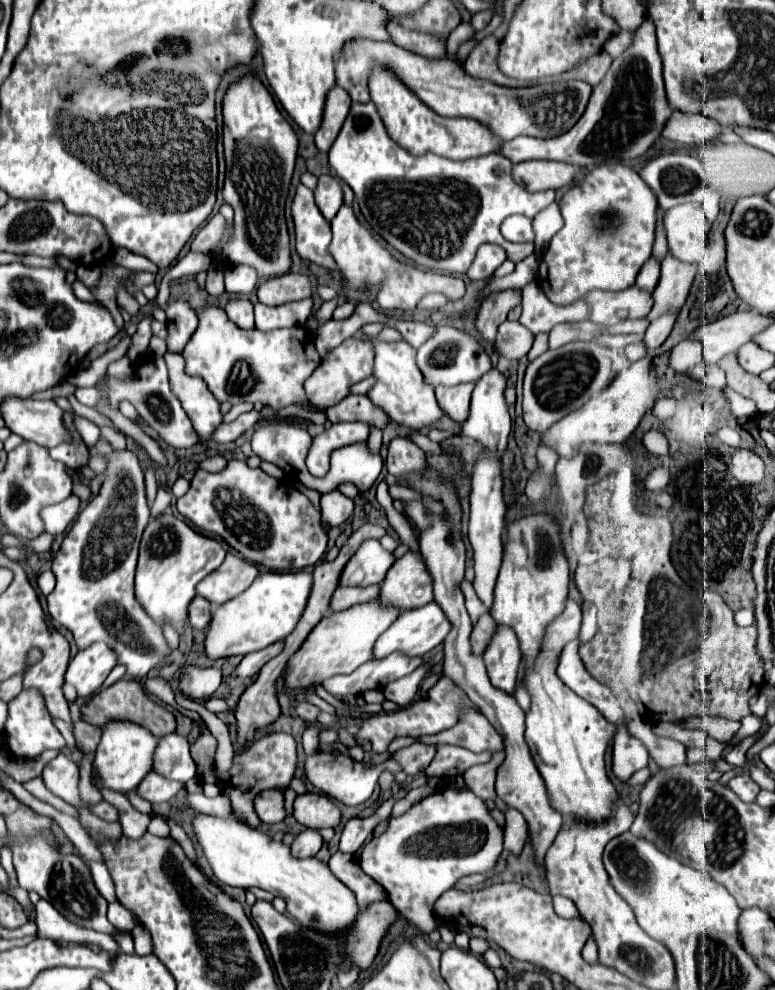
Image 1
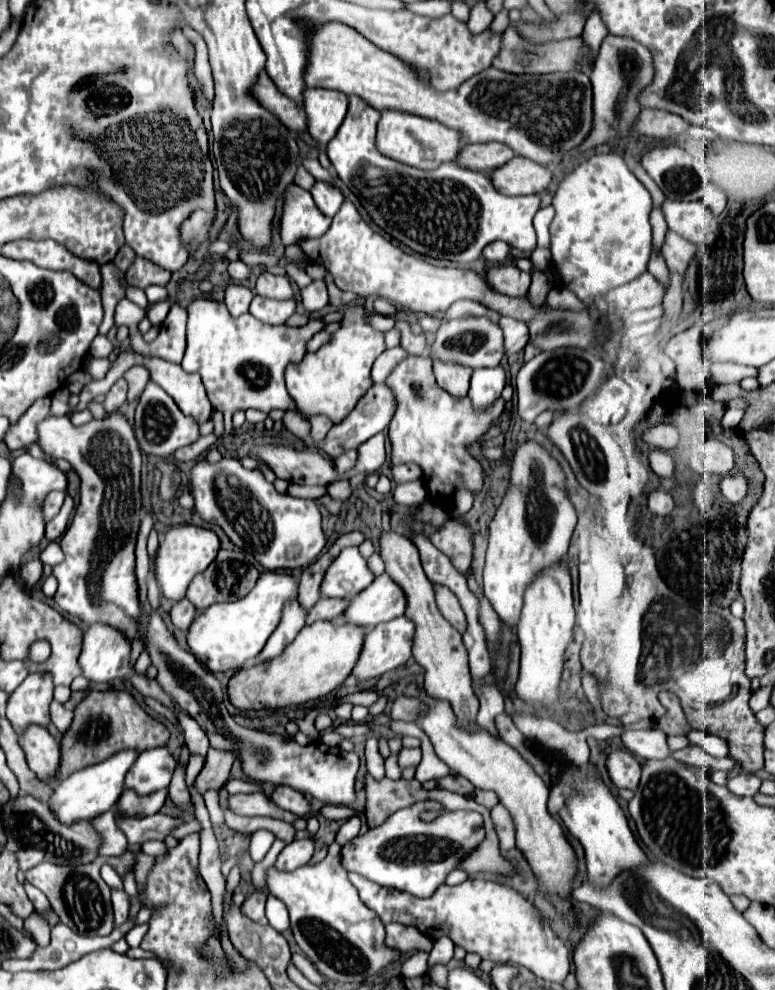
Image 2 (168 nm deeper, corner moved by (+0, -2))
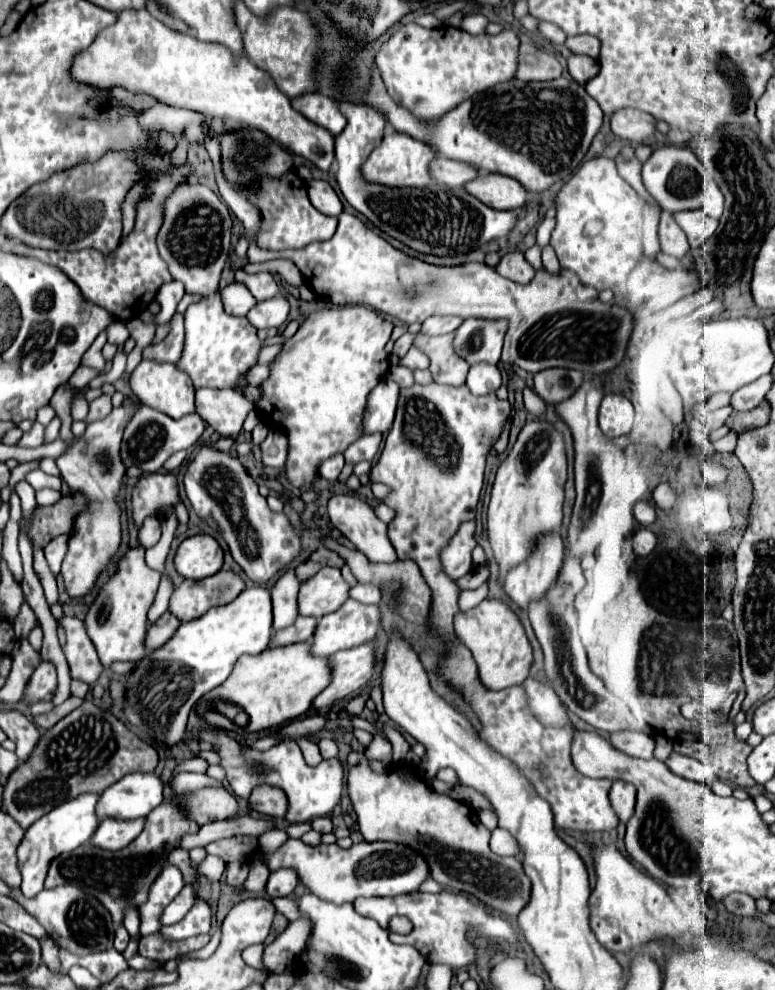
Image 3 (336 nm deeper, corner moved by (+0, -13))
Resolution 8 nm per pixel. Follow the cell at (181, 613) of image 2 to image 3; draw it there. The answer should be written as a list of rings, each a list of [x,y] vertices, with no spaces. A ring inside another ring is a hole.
[[[162,614],[146,632],[146,650],[156,650],[164,642],[168,642],[168,638],[172,638],[172,634],[176,632],[176,626],[180,626],[178,618],[172,618],[172,614]]]

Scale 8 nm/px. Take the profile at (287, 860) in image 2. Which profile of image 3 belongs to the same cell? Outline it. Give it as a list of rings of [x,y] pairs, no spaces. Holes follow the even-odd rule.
[[[276,870],[270,874],[268,878],[268,884],[266,884],[266,892],[270,898],[276,898],[276,896],[290,896],[294,892],[298,884],[298,874],[294,870]]]

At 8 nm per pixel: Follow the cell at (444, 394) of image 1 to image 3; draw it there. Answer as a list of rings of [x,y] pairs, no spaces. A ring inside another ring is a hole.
[[[454,332],[442,334],[442,336],[428,336],[426,338],[426,350],[422,350],[430,358],[430,372],[434,374],[434,380],[440,384],[452,384],[460,386],[466,382],[468,374],[468,362],[460,358],[454,352],[452,340]]]

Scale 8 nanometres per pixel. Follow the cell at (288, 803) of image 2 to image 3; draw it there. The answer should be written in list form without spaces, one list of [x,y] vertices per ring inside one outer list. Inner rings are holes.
[[[270,784],[256,786],[248,796],[248,804],[252,810],[256,810],[264,816],[276,818],[276,820],[282,820],[286,814],[286,808],[288,808],[288,800],[286,800],[284,792]]]

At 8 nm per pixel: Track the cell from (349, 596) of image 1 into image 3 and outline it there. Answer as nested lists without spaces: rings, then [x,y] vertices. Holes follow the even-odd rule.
[[[296,618],[292,626],[276,630],[272,634],[270,646],[288,646],[296,642],[306,642],[312,638],[314,628],[316,628],[316,618]]]

